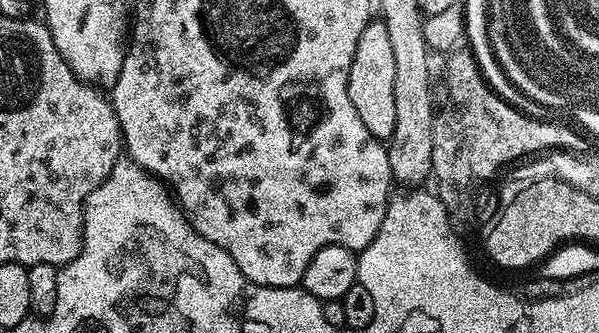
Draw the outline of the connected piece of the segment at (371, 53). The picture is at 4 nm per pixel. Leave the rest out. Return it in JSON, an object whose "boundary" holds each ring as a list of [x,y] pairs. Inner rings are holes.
{"boundary":[[[379,17],[368,22],[366,29],[362,29],[362,37],[358,37],[358,49],[348,74],[348,92],[350,105],[362,117],[362,125],[370,129],[374,138],[391,140],[394,120],[398,118],[394,110],[394,49],[390,46],[390,33],[386,33],[386,25]]]}

